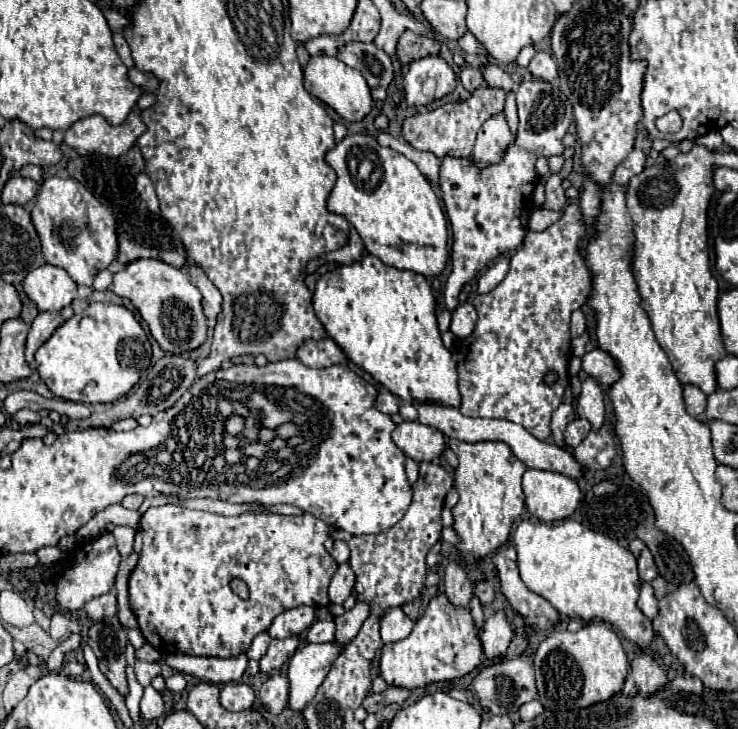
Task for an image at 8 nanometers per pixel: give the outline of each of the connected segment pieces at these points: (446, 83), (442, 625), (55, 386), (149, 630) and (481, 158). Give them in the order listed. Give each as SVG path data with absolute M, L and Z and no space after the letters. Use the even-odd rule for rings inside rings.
M426 56L410 64L404 76L406 102L412 106L426 106L442 96L454 92L456 74L440 56Z
M438 594L430 600L424 614L414 622L414 630L406 640L384 644L380 654L380 676L388 686L420 688L432 682L448 682L462 678L478 668L484 660L480 642L482 628L476 626L470 608L456 606L446 594Z
M94 302L62 324L36 352L38 374L50 392L70 402L114 402L122 398L148 368L152 348L130 310Z
M166 504L166 506L158 506L158 508L148 508L140 520L140 534L144 538L144 550L140 552L140 560L136 564L136 568L130 574L130 608L138 618L138 626L144 634L144 638L156 648L156 634L158 634L158 650L162 652L180 652L180 654L190 654L190 656L218 656L218 658L226 658L226 656L238 656L238 652L246 652L250 648L250 642L254 640L254 636L258 636L260 632L266 632L274 620L274 616L278 616L278 612L284 612L286 608L294 608L300 604L308 604L312 608L324 608L328 606L328 584L338 568L338 564L330 558L330 554L324 548L324 540L330 538L334 534L334 528L330 528L326 522L322 522L320 518L312 516L312 514L300 514L300 516L280 516L280 514L272 514L272 512L246 512L240 516L220 516L220 514L212 514L212 512L200 512L200 510L188 510L182 508L178 504ZM232 578L242 578L248 584L250 590L250 598L242 600L238 598L232 590L230 590L230 580Z
M504 112L490 116L478 132L472 160L480 168L484 168L486 164L496 164L498 160L502 160L502 152L506 150L506 144L510 144L510 140L512 140L512 132L508 128Z

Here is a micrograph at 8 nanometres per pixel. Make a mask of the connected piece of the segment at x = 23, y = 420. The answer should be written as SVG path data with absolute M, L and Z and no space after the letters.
M27 408L18 411L13 415L14 420L21 426L27 424L37 424L41 418L48 416L49 410L41 410L40 412L34 412Z

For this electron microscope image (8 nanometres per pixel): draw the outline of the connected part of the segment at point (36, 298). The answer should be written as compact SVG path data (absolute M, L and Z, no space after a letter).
M44 264L26 274L22 288L40 312L60 312L76 298L76 284L66 270Z

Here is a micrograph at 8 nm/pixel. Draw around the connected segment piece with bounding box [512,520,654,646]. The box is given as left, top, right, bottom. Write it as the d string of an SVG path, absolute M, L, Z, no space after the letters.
M522 520L514 534L518 568L522 582L546 598L560 614L570 618L600 618L620 630L630 642L648 646L654 638L652 622L636 608L640 578L636 558L628 548L618 546L612 538L586 528L576 520L556 524Z

